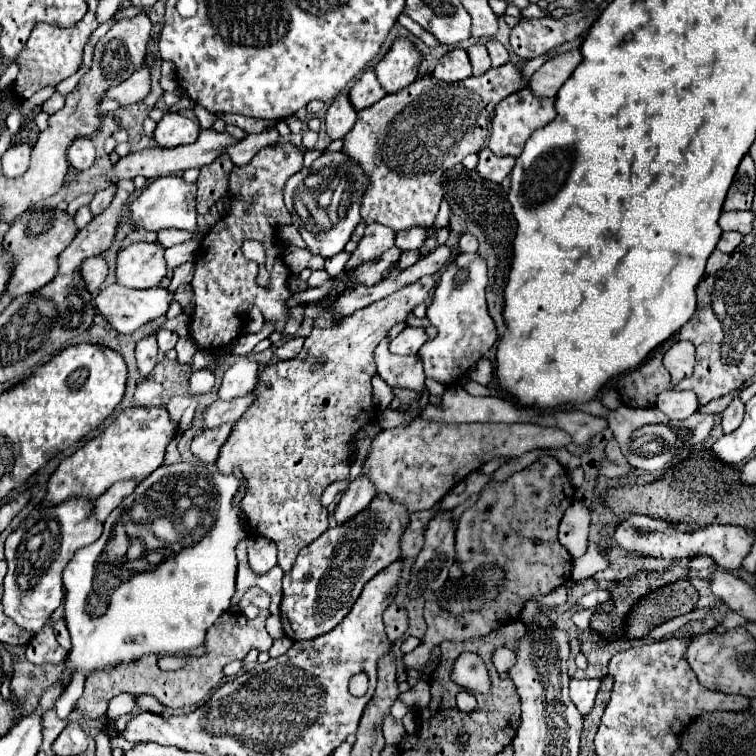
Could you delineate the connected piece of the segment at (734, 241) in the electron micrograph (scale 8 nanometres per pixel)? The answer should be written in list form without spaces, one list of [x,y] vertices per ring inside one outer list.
[[[724,232],[724,234],[720,236],[716,248],[722,250],[722,252],[726,252],[726,254],[730,254],[740,242],[742,242],[742,234],[738,234],[738,232]]]

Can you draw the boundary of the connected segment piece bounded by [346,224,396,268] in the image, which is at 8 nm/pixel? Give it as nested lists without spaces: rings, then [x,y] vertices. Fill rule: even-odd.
[[[368,224],[364,238],[360,240],[360,244],[354,250],[352,258],[348,260],[346,268],[352,268],[354,264],[362,264],[362,262],[370,262],[372,258],[378,258],[380,254],[384,254],[388,248],[394,246],[394,238],[396,238],[396,232],[390,230],[388,226]]]

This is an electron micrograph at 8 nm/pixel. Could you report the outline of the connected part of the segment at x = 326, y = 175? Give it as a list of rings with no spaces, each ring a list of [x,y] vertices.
[[[342,150],[322,154],[308,168],[302,168],[288,178],[284,184],[284,204],[290,210],[292,224],[300,230],[312,254],[330,258],[344,250],[354,228],[362,220],[360,206],[368,186],[370,176]]]

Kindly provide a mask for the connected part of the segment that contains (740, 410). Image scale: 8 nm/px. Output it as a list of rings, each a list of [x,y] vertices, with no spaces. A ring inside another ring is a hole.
[[[734,398],[728,408],[722,412],[722,428],[728,434],[730,430],[736,430],[736,426],[740,426],[744,416],[744,402],[740,398]]]

